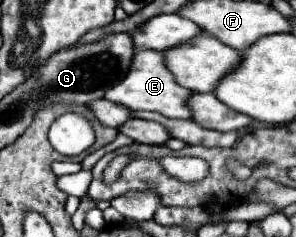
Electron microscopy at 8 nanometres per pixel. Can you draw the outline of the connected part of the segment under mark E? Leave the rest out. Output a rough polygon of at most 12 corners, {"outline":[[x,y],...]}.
{"outline":[[139,51],[105,99],[133,111],[191,119],[191,89],[163,53]]}

